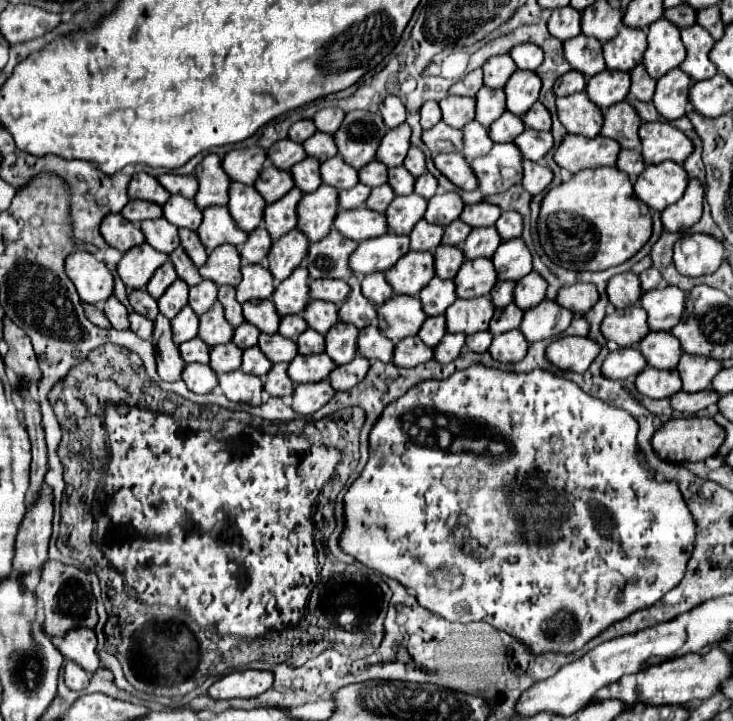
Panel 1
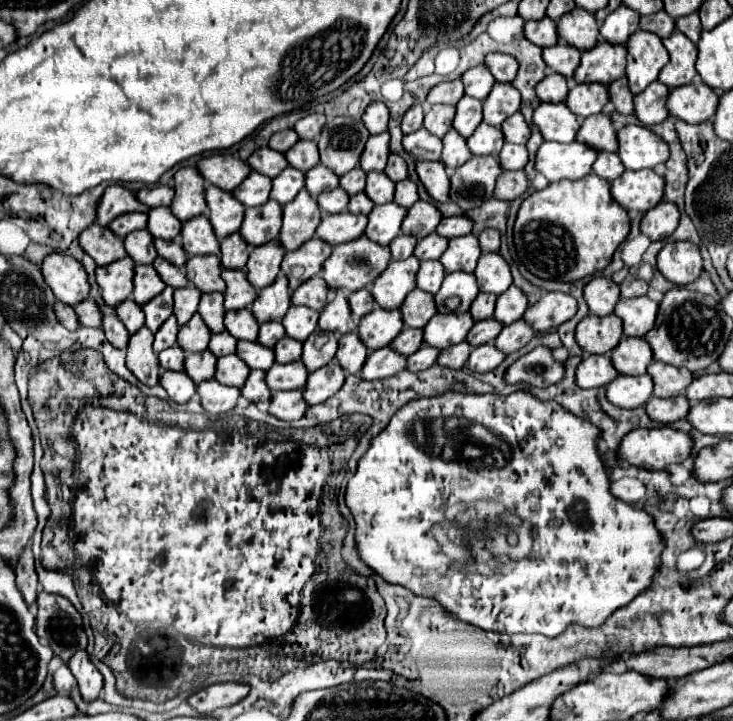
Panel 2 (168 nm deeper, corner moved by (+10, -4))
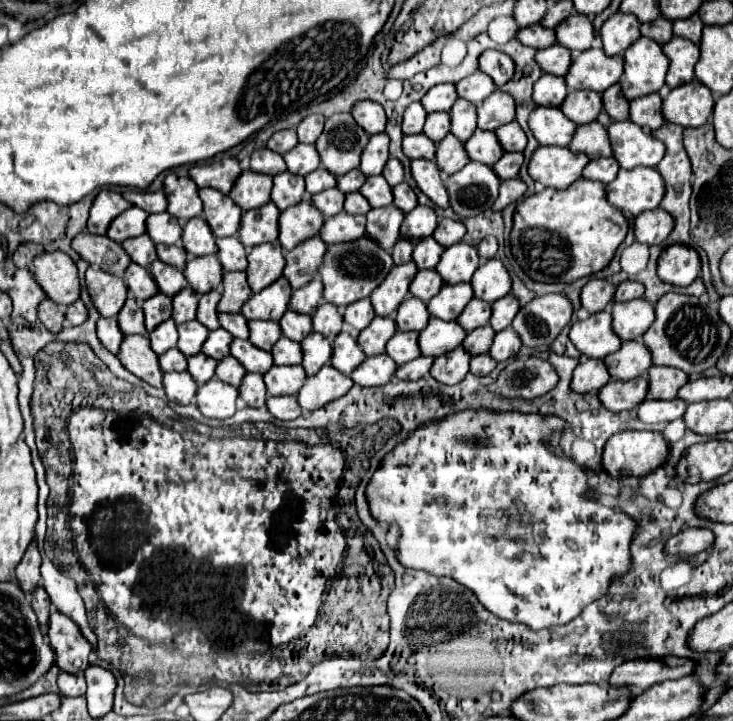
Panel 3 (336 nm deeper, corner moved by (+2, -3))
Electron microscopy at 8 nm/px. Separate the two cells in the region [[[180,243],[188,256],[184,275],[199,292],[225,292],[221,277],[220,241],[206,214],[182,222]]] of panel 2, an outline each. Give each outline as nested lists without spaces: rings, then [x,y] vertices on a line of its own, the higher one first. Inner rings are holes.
[[[206,214],[182,222],[179,240],[187,256],[220,256],[220,241]]]
[[[218,255],[188,256],[184,275],[199,292],[225,292],[226,284],[221,277],[222,265]]]

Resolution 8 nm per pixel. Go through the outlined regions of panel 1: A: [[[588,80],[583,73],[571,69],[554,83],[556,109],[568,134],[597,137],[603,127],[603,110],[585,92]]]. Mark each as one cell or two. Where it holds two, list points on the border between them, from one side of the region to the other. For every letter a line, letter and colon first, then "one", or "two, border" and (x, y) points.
A: two, border (584, 91), (581, 90), (556, 98)

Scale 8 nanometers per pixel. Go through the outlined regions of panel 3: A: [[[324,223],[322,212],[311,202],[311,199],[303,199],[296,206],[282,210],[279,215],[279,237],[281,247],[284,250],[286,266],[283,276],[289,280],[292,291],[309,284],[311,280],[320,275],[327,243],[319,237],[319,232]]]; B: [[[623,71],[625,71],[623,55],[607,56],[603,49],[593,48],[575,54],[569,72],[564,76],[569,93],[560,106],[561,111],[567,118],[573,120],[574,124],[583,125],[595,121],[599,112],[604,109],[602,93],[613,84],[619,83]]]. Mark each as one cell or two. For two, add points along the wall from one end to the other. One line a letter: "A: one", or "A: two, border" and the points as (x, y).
A: two, border (318, 235), (313, 235), (291, 249), (284, 251)
B: two, border (569, 91), (589, 89), (601, 93)

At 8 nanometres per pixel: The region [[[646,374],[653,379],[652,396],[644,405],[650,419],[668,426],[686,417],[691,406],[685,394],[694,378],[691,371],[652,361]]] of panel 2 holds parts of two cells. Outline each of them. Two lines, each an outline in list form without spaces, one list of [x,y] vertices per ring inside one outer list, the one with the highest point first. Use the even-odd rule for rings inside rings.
[[[652,361],[646,374],[653,379],[652,396],[660,398],[684,394],[694,378],[688,369],[676,368],[660,361]]]
[[[685,393],[669,398],[651,396],[650,401],[644,405],[645,413],[650,419],[663,423],[664,426],[686,417],[690,406],[691,403]]]

